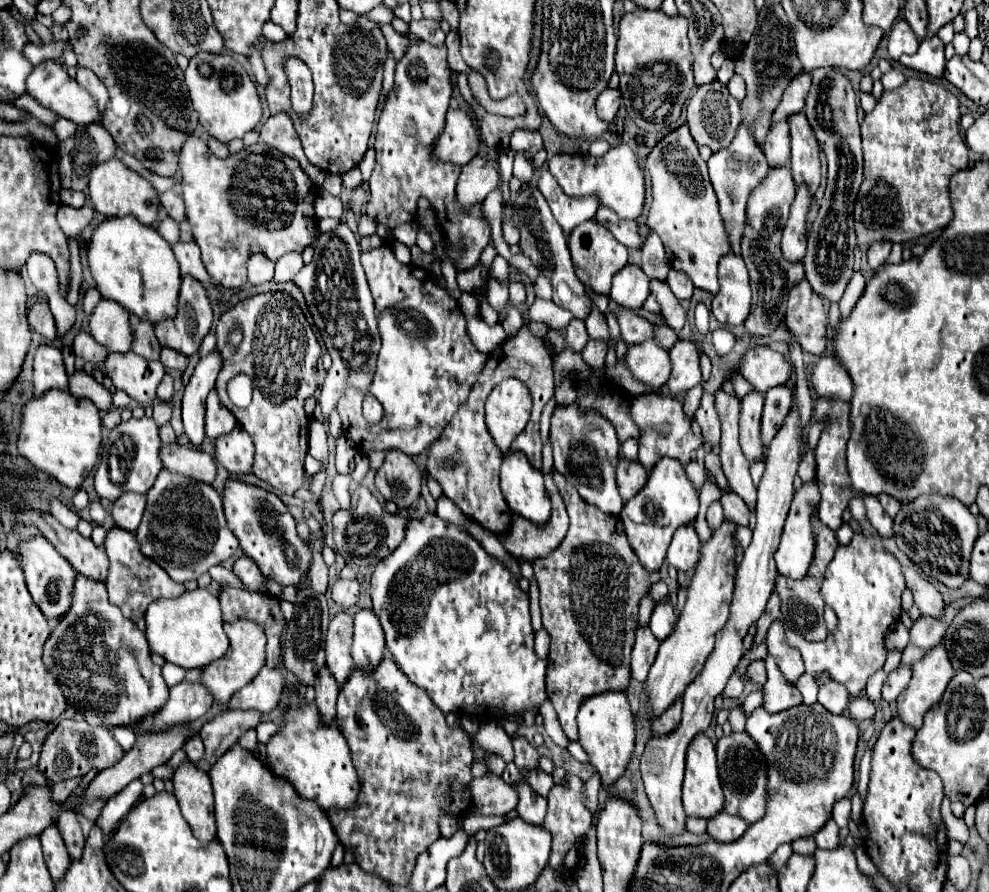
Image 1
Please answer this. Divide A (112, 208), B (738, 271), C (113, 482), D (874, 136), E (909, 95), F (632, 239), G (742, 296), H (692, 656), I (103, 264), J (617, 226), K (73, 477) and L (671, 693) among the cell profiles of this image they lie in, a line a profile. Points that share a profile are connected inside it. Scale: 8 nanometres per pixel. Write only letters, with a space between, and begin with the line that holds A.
A
B G
C
D E
F J
H L
I
K

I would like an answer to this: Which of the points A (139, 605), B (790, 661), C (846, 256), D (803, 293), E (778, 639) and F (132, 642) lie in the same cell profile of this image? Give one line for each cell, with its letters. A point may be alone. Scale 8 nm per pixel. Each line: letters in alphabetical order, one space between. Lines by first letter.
A
B E
C
D
F

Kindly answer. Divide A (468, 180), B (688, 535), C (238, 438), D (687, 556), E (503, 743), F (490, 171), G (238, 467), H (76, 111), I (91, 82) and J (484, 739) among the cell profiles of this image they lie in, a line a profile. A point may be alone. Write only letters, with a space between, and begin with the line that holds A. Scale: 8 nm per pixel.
A F
B D
C G
E J
H
I

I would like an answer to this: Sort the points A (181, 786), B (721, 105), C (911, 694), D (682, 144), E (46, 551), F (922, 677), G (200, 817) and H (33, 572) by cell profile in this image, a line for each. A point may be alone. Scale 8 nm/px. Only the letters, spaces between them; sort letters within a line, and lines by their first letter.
A G
B
C F
D
E H

